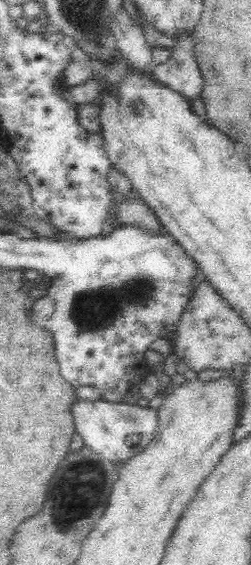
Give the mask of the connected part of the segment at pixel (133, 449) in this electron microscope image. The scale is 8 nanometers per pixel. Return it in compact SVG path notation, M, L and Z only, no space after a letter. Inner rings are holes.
M79 400L73 406L77 433L86 447L101 458L121 465L132 456L143 452L155 438L159 430L159 413L157 408L143 406L138 402L129 404L115 401L85 401Z

